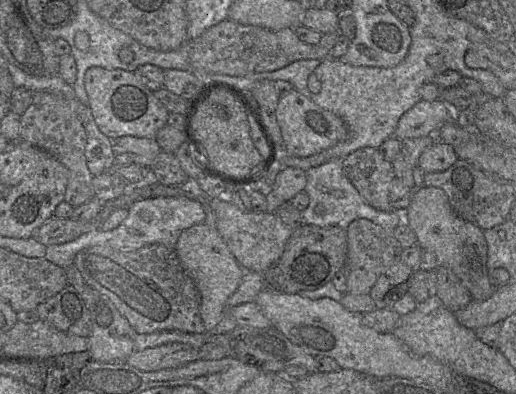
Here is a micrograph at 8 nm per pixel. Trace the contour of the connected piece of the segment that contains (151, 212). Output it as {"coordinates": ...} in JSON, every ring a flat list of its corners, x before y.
{"coordinates":[[190,196,153,197,132,202,128,215,116,228,103,231,99,228,84,233,72,241,47,246,45,259,64,269,71,268,76,254,89,247,102,245,120,250,134,250,150,244,163,244,175,248,181,232,195,224,204,222,202,205]]}

